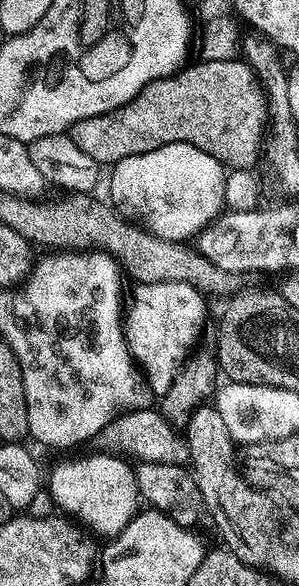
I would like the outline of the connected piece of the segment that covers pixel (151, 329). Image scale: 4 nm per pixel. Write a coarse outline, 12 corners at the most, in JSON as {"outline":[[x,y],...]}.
{"outline":[[190,283],[137,284],[124,339],[153,394],[170,391],[204,321]]}

